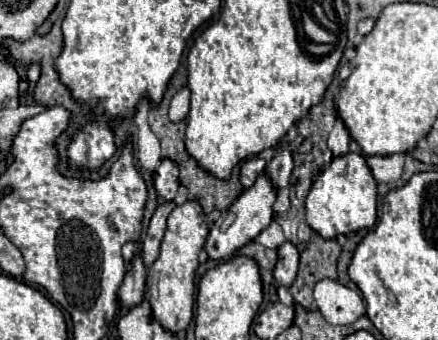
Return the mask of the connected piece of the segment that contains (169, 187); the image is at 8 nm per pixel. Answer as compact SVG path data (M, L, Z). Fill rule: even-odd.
M165 157L155 173L155 189L161 195L161 199L165 201L173 201L175 193L177 193L179 181L177 181L177 165L173 165L173 161L169 161L169 157Z

